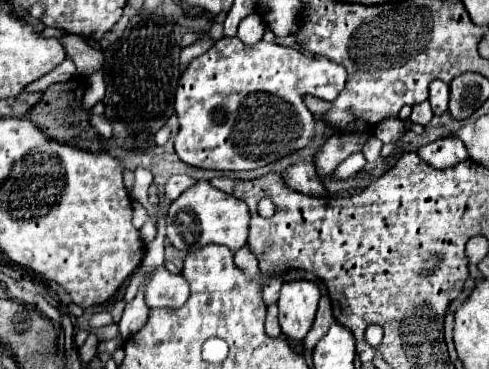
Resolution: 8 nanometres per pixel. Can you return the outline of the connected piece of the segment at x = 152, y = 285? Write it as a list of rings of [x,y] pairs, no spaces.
[[[165,266],[151,272],[145,286],[145,302],[149,308],[181,308],[189,298],[189,284],[183,274],[171,274]]]

